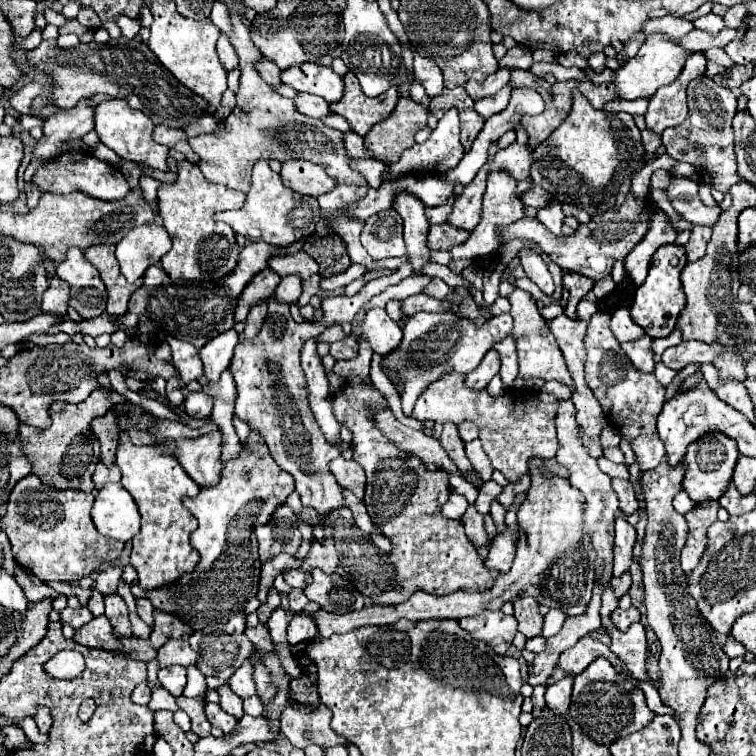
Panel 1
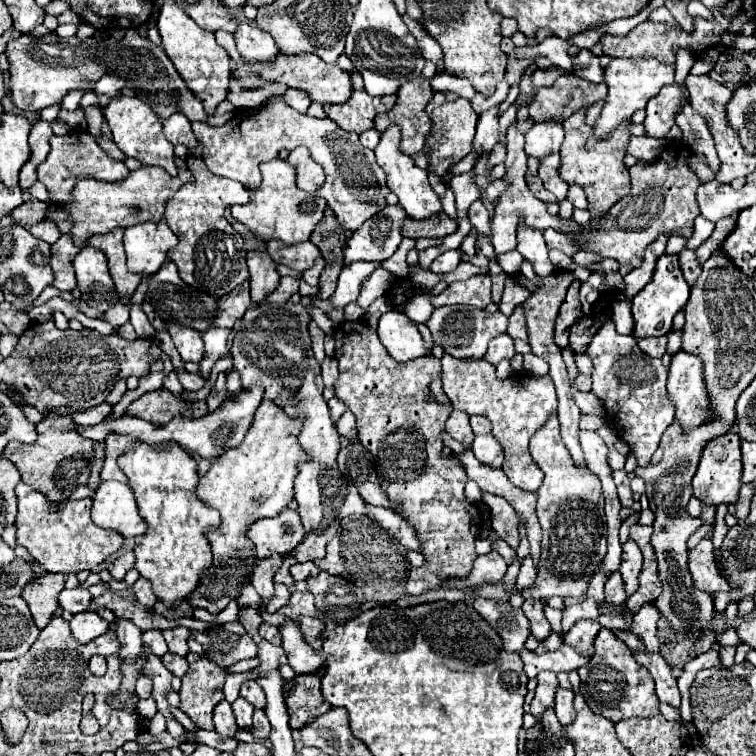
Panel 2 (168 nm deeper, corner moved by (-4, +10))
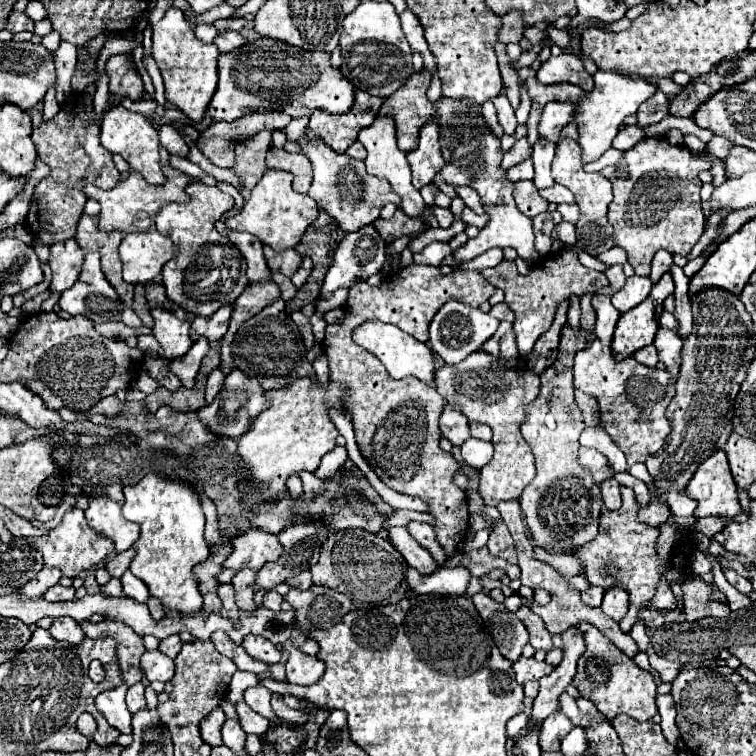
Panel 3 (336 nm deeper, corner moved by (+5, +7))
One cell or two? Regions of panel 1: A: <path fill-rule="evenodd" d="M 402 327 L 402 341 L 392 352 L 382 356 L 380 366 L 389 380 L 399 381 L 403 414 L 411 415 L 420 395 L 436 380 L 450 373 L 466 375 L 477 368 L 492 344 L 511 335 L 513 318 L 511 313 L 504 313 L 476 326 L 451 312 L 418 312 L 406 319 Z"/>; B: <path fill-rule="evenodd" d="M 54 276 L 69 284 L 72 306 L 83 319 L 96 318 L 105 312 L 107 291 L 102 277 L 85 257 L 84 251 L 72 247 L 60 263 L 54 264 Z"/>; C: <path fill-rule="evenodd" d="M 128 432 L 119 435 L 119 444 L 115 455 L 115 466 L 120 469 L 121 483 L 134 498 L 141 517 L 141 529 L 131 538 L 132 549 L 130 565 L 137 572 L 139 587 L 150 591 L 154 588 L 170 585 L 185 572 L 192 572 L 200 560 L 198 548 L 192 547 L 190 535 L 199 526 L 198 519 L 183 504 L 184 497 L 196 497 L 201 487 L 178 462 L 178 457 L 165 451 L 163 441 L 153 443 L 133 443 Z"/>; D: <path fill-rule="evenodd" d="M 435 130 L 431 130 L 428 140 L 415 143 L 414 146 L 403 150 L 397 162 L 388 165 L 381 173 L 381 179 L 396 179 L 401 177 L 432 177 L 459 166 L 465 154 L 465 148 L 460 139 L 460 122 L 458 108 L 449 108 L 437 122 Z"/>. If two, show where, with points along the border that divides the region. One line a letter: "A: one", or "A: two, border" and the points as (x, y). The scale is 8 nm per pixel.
A: one
B: one
C: one
D: one

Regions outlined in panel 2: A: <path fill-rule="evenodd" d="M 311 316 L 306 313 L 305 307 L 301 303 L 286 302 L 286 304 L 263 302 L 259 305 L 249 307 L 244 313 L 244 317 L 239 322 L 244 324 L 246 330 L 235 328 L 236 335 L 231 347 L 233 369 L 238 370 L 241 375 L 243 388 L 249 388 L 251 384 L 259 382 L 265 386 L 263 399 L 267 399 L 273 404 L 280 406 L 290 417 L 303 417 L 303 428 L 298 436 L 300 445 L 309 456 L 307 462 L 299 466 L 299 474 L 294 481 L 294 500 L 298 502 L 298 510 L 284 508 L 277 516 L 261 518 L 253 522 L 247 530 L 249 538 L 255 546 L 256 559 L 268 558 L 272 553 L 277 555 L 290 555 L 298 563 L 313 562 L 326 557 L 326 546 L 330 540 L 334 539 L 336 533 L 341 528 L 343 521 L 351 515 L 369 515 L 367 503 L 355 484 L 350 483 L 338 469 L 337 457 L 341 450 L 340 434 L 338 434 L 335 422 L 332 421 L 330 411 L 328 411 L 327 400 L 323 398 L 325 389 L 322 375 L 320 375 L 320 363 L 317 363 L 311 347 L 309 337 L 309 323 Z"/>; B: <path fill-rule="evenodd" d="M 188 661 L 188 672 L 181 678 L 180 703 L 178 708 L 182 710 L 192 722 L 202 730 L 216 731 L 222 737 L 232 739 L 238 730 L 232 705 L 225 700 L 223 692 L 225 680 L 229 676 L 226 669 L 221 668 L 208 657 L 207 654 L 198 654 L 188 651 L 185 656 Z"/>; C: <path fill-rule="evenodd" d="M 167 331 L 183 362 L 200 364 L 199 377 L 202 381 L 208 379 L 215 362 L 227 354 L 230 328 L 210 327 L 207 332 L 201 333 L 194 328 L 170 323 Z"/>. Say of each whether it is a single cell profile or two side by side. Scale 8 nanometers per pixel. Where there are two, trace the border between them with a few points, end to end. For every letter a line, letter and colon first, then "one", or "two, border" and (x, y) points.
A: two, border (297, 511), (304, 534), (292, 552)
B: two, border (224, 699), (212, 711), (215, 730)
C: two, border (202, 333), (203, 354), (199, 362)

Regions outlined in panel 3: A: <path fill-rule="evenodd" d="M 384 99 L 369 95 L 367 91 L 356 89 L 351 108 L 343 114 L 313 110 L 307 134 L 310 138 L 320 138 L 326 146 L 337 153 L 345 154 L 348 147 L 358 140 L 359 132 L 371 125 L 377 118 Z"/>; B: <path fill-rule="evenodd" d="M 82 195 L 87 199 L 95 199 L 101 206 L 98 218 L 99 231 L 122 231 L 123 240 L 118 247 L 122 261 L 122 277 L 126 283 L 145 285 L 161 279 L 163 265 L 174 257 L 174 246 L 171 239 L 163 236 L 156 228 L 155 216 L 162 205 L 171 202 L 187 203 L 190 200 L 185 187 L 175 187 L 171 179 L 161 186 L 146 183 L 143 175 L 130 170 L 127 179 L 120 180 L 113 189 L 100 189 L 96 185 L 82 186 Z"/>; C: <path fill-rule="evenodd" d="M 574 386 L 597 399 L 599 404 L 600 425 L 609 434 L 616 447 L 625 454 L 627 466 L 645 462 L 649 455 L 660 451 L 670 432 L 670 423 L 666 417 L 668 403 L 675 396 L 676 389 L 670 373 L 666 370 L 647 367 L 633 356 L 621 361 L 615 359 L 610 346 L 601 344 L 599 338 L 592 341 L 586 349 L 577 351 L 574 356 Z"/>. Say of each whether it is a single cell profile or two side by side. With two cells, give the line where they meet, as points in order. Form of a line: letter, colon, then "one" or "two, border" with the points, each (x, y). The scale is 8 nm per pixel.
A: one
B: two, border (153, 228), (126, 232), (124, 234)
C: one

